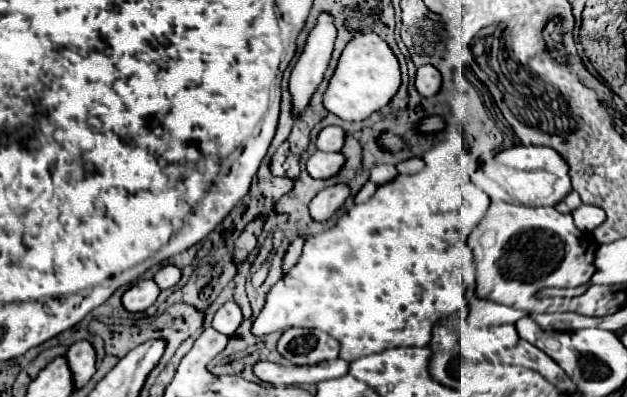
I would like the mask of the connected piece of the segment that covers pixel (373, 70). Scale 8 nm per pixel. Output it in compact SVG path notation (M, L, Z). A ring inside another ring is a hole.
M361 34L349 42L339 58L337 70L325 90L323 104L341 120L361 122L389 104L401 86L401 70L391 48L377 34Z

